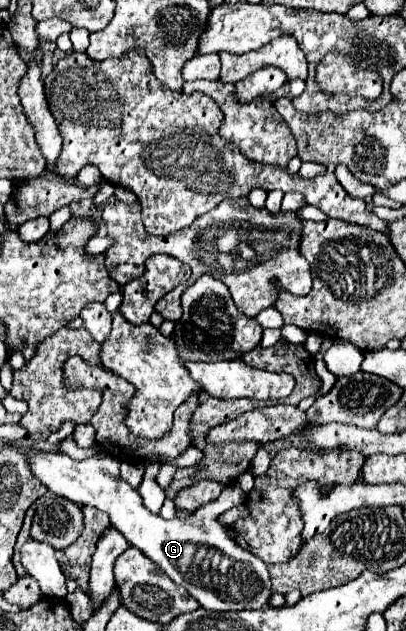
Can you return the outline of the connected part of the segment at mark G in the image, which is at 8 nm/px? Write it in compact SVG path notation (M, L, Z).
M21 447L31 473L47 485L49 491L61 495L73 503L97 507L111 517L111 525L125 535L125 539L141 549L149 559L153 559L175 583L181 583L189 595L193 595L201 607L209 611L241 611L241 609L261 609L271 597L271 581L267 565L253 553L237 545L217 517L227 509L245 503L247 495L241 491L239 483L229 483L223 493L199 507L189 519L165 521L159 515L149 513L143 507L141 495L119 479L119 459L117 457L93 457L85 461L73 461L71 457L55 451Z

